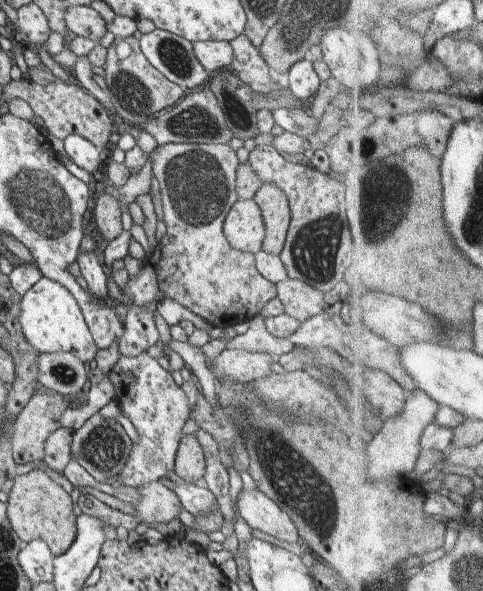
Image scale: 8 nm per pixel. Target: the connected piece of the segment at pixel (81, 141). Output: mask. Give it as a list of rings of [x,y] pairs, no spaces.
[[[70,134],[63,144],[67,156],[77,166],[87,170],[91,176],[99,170],[104,154],[92,142],[82,136]]]

